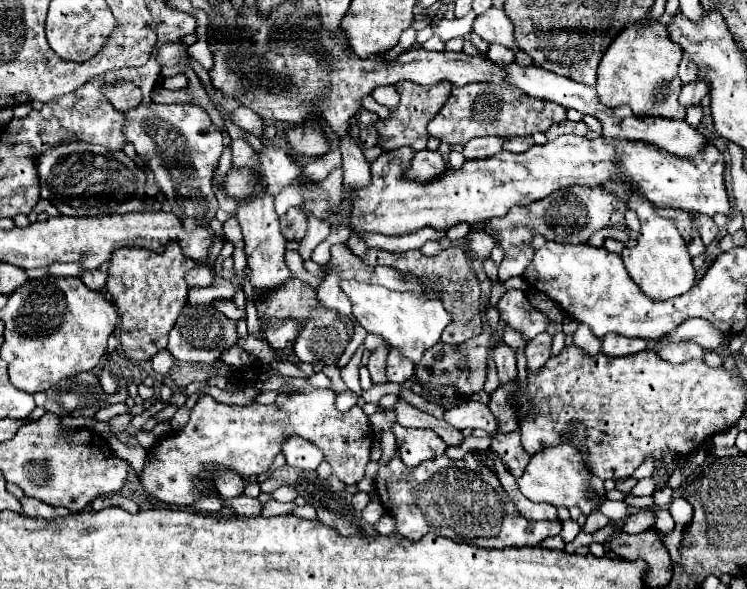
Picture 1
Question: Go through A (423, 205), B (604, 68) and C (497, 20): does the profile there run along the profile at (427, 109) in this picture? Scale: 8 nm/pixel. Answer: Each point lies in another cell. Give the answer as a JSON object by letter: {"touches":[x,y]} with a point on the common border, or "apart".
{"A":{"touches":[402,146]},"B":"apart","C":"apart"}

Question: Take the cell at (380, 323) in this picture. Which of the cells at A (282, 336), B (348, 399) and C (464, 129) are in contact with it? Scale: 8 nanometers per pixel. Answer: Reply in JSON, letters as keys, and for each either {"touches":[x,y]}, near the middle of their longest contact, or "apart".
{"A":"apart","B":"apart","C":"apart"}

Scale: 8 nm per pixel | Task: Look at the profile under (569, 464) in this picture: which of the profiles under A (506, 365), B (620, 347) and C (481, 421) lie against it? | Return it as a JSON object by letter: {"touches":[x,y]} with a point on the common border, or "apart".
{"A":"apart","B":"apart","C":"apart"}

